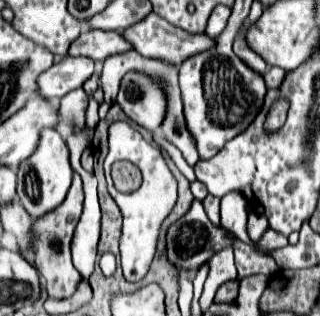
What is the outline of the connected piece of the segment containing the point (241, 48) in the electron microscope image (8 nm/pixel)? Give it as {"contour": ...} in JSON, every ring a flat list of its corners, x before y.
{"contour":[[242,29,240,31,240,35,236,37,236,43,234,43,234,53,252,69,252,71,256,71,256,73,264,73,264,69,266,69,266,63,264,63,264,59,260,59,260,55,256,55,254,51,250,51,248,47,246,47,246,43,244,43,244,31,246,29]]}

